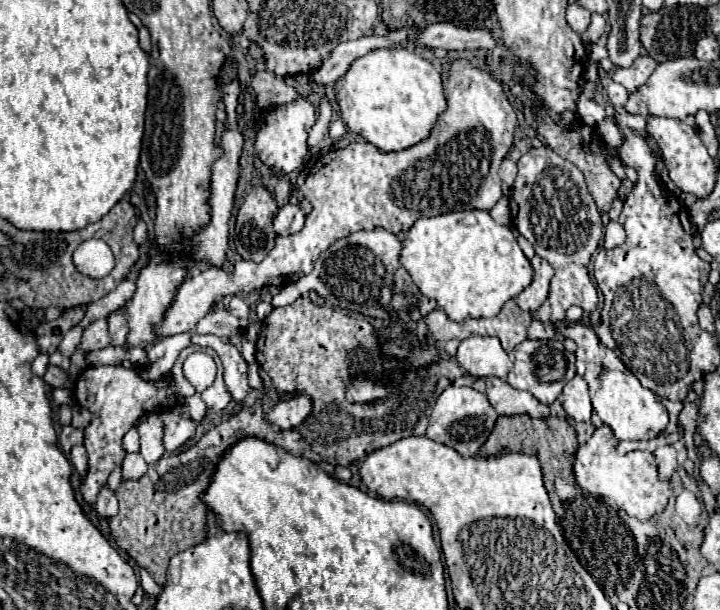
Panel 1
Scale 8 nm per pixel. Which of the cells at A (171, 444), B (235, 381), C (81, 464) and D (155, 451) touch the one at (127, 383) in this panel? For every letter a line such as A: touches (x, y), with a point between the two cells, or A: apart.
A: touches (168, 408)
B: touches (222, 366)
C: touches (87, 459)
D: touches (143, 414)

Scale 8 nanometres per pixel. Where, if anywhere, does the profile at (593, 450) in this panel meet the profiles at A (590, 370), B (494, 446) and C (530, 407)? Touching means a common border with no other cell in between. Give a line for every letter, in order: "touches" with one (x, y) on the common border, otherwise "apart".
A: touches (612, 431)
B: touches (574, 455)
C: apart

